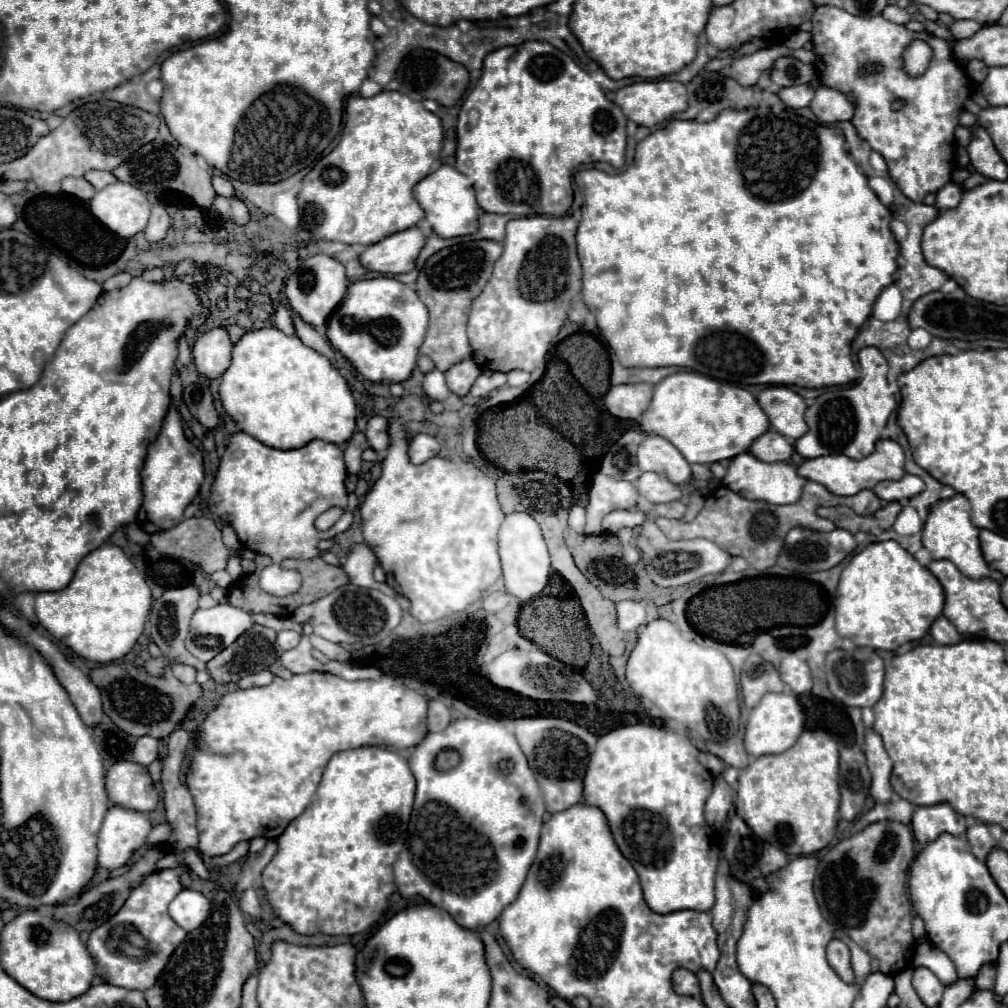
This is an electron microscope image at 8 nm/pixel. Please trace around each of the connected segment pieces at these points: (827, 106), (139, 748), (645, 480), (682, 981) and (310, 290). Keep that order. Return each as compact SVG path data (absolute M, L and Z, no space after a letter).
M824 85L816 87L810 109L822 123L848 121L854 115L854 105L840 91L834 91Z
M148 735L140 737L132 749L132 761L148 767L154 759L158 759L158 745L160 745L158 739L152 739Z
M642 473L638 477L636 489L650 503L668 503L682 497L678 485L670 483L664 475L654 475L654 473Z
M678 969L672 975L674 981L674 991L680 995L690 995L690 997L700 997L700 987L698 987L698 979L692 971L688 969Z
M312 255L302 259L300 267L298 267L298 279L286 281L286 297L290 307L312 327L320 327L328 321L328 317L332 315L332 311L340 305L340 301L344 299L346 293L346 273L344 273L344 265L330 257L330 255Z

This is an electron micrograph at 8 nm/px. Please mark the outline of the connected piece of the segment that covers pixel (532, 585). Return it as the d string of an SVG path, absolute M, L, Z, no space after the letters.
M512 513L506 515L500 533L498 533L498 547L504 571L504 589L508 595L518 599L520 603L530 603L536 599L550 579L550 557L546 543L542 539L542 531L538 523L528 513Z

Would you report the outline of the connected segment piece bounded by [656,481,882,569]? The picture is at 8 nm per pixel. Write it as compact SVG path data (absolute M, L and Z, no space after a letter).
M806 481L804 489L802 489L802 497L798 499L798 503L792 503L792 505L772 505L766 501L748 501L748 499L742 499L742 495L730 491L728 487L718 487L706 499L704 509L698 513L698 517L692 523L678 523L676 519L658 517L656 525L672 541L704 537L704 539L718 543L718 547L722 547L724 551L728 551L732 555L746 557L752 567L766 569L776 563L778 551L782 549L784 537L790 529L794 529L794 527L806 527L812 531L830 531L832 529L832 523L828 519L822 519L816 515L816 509L820 505L846 505L846 507L854 509L858 515L874 515L874 511L880 509L882 501L868 489L856 493L852 497L838 497L838 495L830 493L824 485L814 483L814 481Z

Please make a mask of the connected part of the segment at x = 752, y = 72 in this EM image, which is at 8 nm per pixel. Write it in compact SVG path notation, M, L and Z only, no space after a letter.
M774 45L770 49L760 49L752 55L740 55L730 65L730 77L742 87L752 87L762 75L762 71L772 67L774 59L778 59L780 55L788 55L788 53L792 51L788 51L784 45Z

